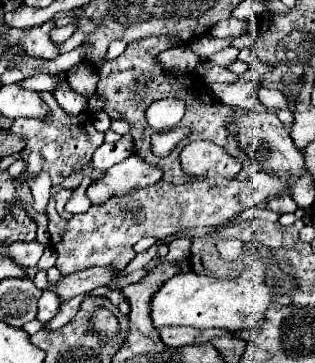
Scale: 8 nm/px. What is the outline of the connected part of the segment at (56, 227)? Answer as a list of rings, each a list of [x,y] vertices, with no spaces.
[[[190,142],[180,152],[180,164],[182,172],[186,176],[198,176],[198,182],[186,182],[186,184],[168,184],[158,182],[154,186],[142,188],[148,190],[146,194],[136,196],[112,196],[102,204],[90,206],[88,212],[76,214],[72,220],[62,220],[54,210],[54,196],[61,189],[73,189],[78,187],[84,177],[90,177],[92,182],[102,178],[102,170],[94,170],[92,162],[86,164],[80,172],[71,174],[59,185],[51,189],[51,198],[48,202],[48,230],[50,230],[50,244],[58,254],[56,268],[62,274],[72,274],[90,266],[112,266],[122,270],[130,264],[134,258],[132,246],[144,238],[152,236],[156,240],[166,240],[170,236],[176,236],[180,230],[196,228],[196,226],[222,226],[240,212],[266,204],[268,198],[280,196],[288,190],[292,182],[284,182],[270,174],[270,170],[260,170],[254,180],[236,180],[232,170],[228,170],[228,154],[220,150],[220,146],[212,146],[212,142]]]

